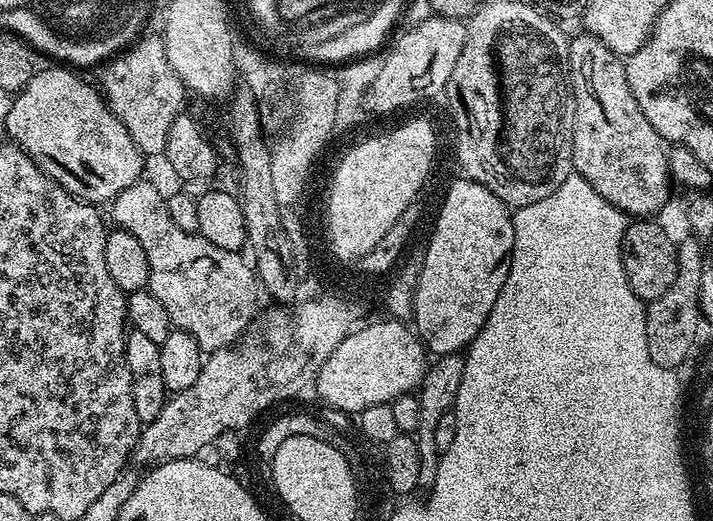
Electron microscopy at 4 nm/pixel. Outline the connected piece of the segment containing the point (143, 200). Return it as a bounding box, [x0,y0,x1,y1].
[111,180,258,353]

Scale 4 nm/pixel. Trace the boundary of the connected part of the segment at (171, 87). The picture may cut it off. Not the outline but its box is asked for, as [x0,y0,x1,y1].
[102,35,185,157]

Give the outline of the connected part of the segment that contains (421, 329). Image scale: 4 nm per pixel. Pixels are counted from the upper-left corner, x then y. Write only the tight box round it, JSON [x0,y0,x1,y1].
[413,178,514,358]

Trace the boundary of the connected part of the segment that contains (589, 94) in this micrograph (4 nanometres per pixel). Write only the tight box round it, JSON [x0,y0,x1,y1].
[568,34,674,218]

